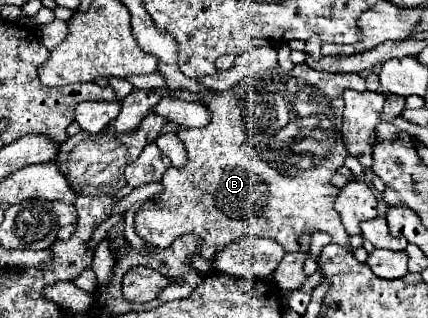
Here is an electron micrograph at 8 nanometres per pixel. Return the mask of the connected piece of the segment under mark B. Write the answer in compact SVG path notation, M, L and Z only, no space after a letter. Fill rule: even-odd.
M295 65L293 71L283 71L279 67L275 69L269 69L269 71L261 71L257 73L255 77L247 77L237 89L233 89L231 93L223 91L217 95L207 95L205 97L205 105L211 109L211 121L209 125L201 127L201 129L187 129L187 131L179 131L179 137L181 141L185 143L187 147L187 157L189 157L189 163L183 165L183 167L169 167L165 173L163 173L163 179L161 179L161 185L163 185L163 191L153 195L151 199L141 203L141 207L137 209L135 213L135 233L149 245L157 245L157 247L167 247L169 243L173 243L173 239L177 235L183 235L183 233L197 233L201 235L203 239L203 247L201 247L201 257L207 259L209 263L215 261L215 255L229 243L235 243L239 241L241 237L245 235L259 235L259 237L269 237L273 241L277 241L285 253L295 253L299 251L299 245L297 245L297 239L303 235L303 233L313 233L313 231L325 231L331 235L333 243L337 245L343 245L347 247L347 233L345 233L345 227L341 223L341 215L335 211L335 201L339 197L339 189L335 185L331 185L331 177L335 175L335 171L343 165L343 161L347 159L347 151L345 151L345 143L341 139L341 123L343 123L343 109L345 109L345 101L343 101L343 93L347 89L355 89L355 91L367 91L365 87L365 79L357 73L341 73L341 75L335 75L335 73L323 73L323 71L315 71L311 69L309 65Z

